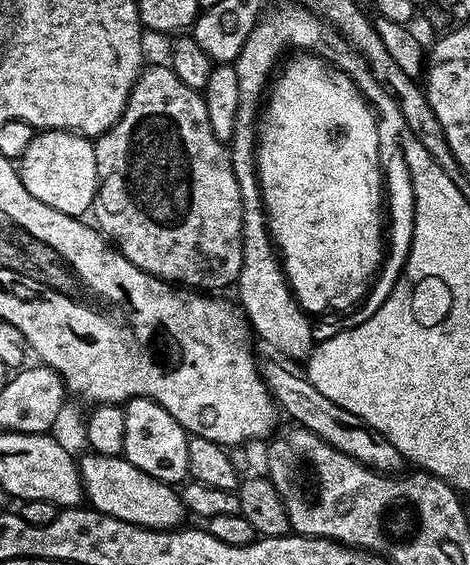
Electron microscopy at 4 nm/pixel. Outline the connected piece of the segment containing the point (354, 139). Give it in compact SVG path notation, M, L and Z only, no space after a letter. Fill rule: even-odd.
M297 54L294 60L286 59L283 67L276 73L263 111L259 116L259 131L256 133L257 182L261 189L261 203L265 206L265 218L269 225L269 235L279 253L279 259L285 269L285 275L293 295L306 313L337 312L342 304L354 300L361 292L366 276L377 271L383 257L383 169L380 156L377 118L360 88L353 83L347 73L330 66L317 55Z

